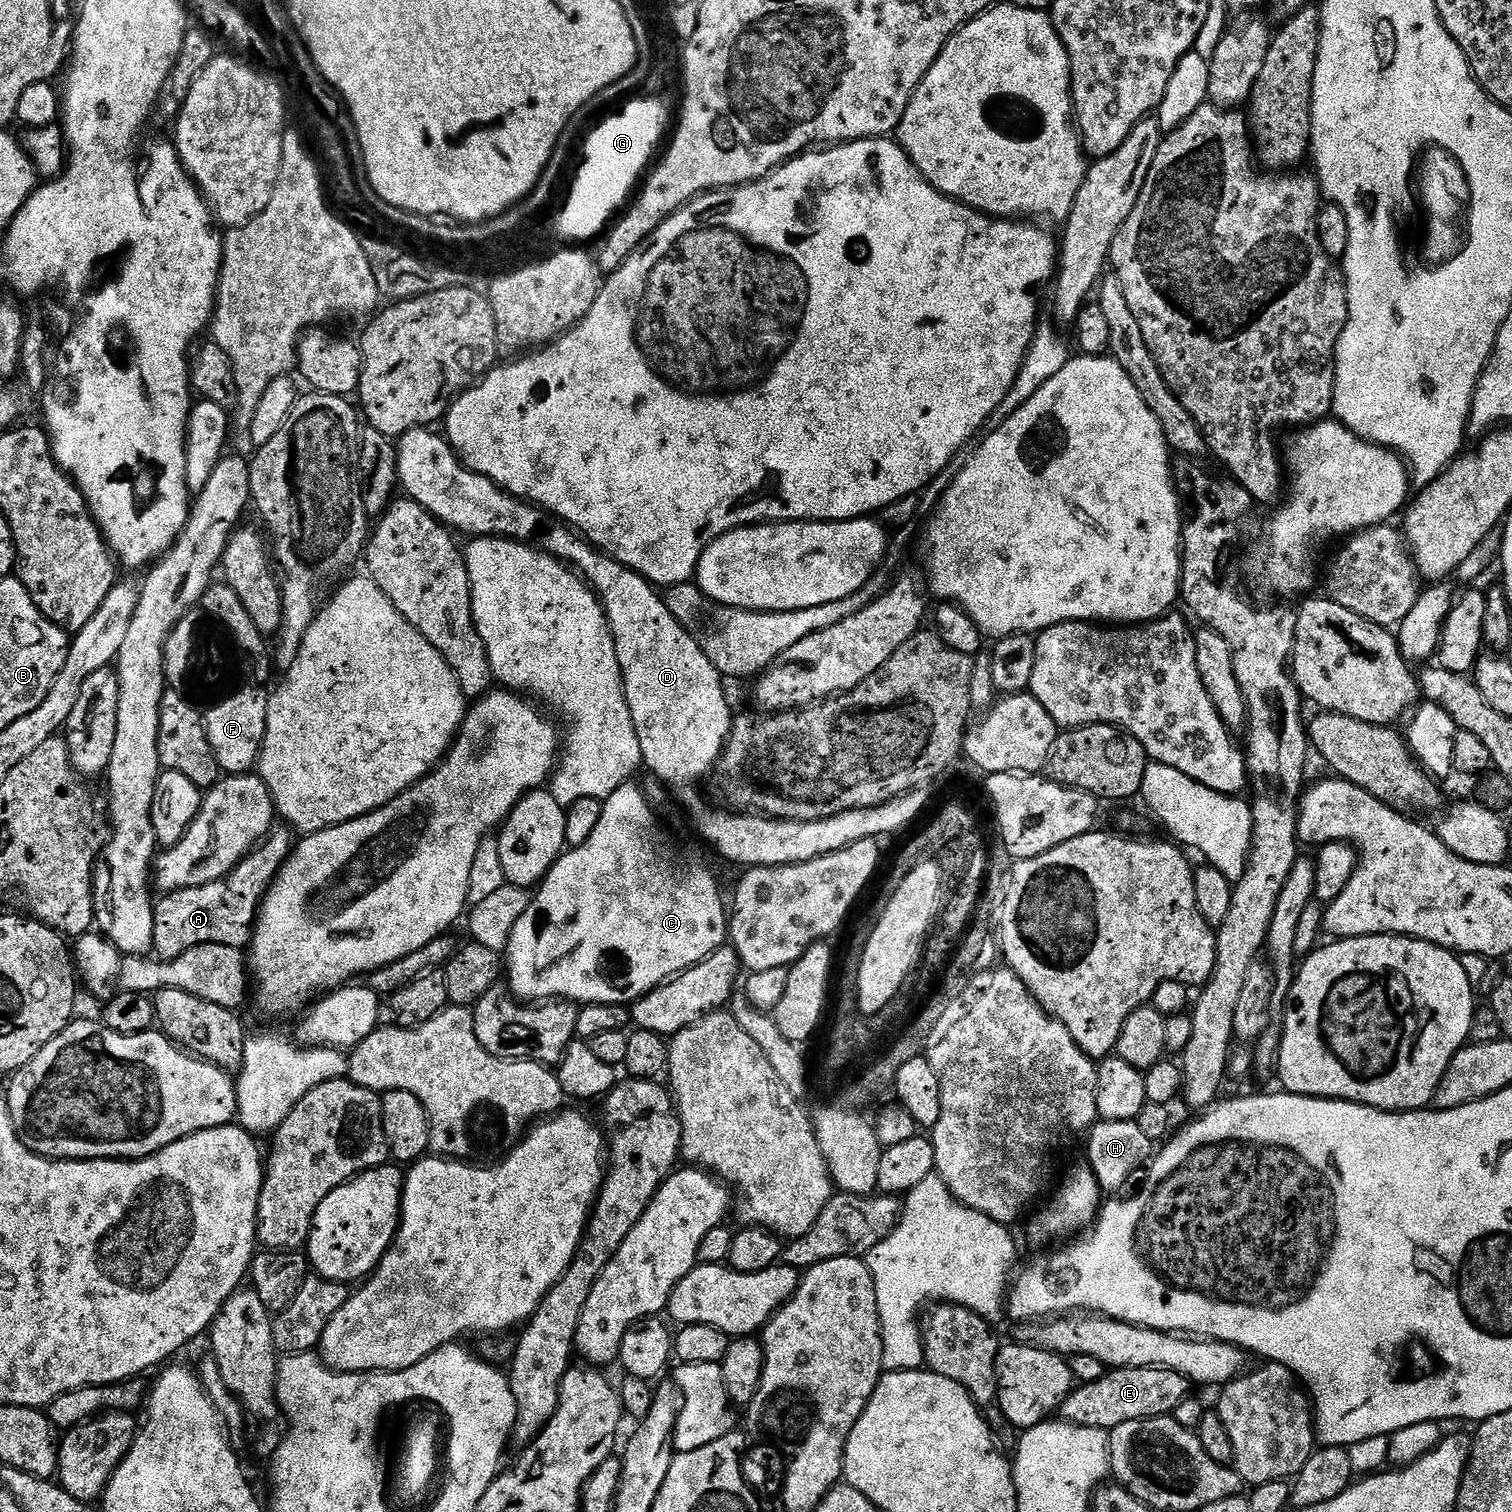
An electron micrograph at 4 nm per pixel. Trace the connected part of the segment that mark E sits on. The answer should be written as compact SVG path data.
M1114 1368L1089 1384L1081 1383L1064 1400L1063 1419L1070 1424L1111 1430L1122 1422L1172 1416L1190 1396L1190 1382L1182 1374L1165 1368Z

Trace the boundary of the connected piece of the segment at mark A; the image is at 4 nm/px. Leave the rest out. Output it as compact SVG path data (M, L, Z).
M273 831L223 880L161 895L154 904L155 955L161 960L173 960L178 958L178 954L186 954L190 946L203 944L225 944L247 949L252 943L256 918L268 889L276 881L280 867L292 854L293 833L288 832Z

